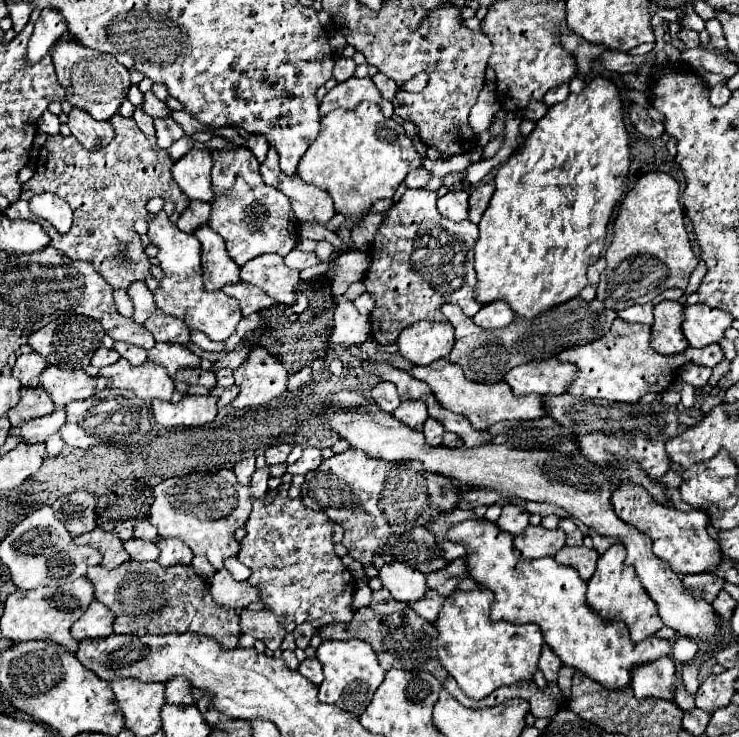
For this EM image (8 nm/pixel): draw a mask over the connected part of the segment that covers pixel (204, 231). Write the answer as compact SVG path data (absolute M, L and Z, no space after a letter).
M202 224L194 236L202 244L202 270L204 270L204 288L220 290L224 284L238 282L240 268L238 264L228 256L224 240L212 232L208 224Z

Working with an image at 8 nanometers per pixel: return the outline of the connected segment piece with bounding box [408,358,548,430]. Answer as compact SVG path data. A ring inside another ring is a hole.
M440 358L430 366L414 366L412 370L408 370L408 374L426 382L444 408L466 416L476 430L488 430L492 424L500 420L538 420L542 416L548 416L548 412L544 410L544 396L540 394L514 396L506 382L496 382L496 384L468 382L464 378L462 368L448 362L446 358Z

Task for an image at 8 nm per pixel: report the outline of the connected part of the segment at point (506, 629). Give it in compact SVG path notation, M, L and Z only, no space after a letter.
M456 590L444 600L444 606L434 622L438 630L438 660L472 700L482 700L500 686L532 680L544 646L542 632L536 624L512 624L504 620L492 622L492 600L494 594L490 590Z

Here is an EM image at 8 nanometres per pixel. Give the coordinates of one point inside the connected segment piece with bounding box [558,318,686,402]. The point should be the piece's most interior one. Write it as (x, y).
(621, 367)

